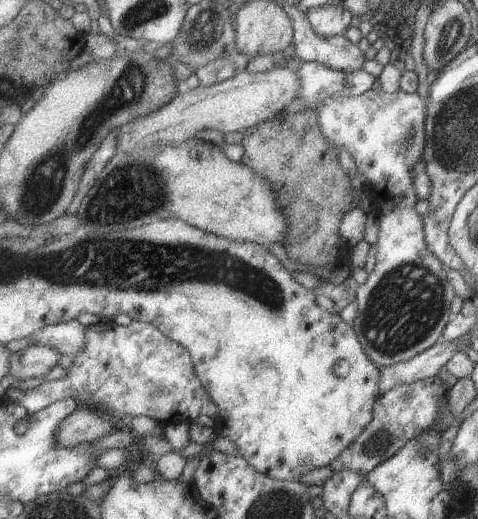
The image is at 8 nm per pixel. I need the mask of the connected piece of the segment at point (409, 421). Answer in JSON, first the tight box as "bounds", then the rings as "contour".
{"bounds":[329,376,449,474],"contour":[[[429,376],[386,391],[374,401],[371,419],[367,425],[341,450],[338,457],[330,461],[329,467],[333,472],[341,469],[364,474],[391,457],[408,439],[419,436],[422,431],[433,430],[441,433],[433,429],[433,423],[437,413],[437,400],[439,397],[446,400],[447,389],[449,388],[441,385],[437,376]]]}

